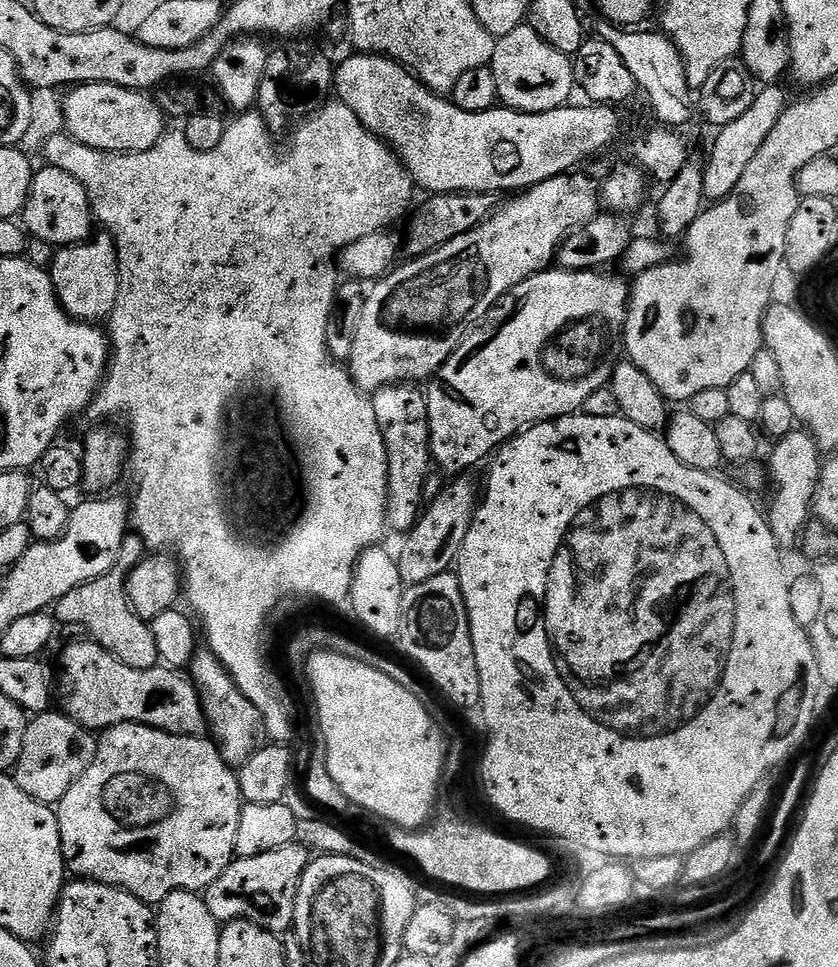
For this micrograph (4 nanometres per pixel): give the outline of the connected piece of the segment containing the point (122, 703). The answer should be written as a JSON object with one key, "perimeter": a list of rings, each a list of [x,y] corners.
{"perimeter":[[[91,638],[76,640],[64,652],[64,673],[59,673],[58,680],[64,683],[64,692],[72,696],[68,700],[66,714],[89,730],[112,728],[116,724],[145,724],[170,734],[179,736],[204,736],[208,728],[208,719],[204,716],[202,702],[196,693],[191,679],[184,680],[179,671],[167,666],[157,666],[146,670],[134,670],[134,666],[126,666],[114,654],[110,654],[102,646],[98,646]]]}

